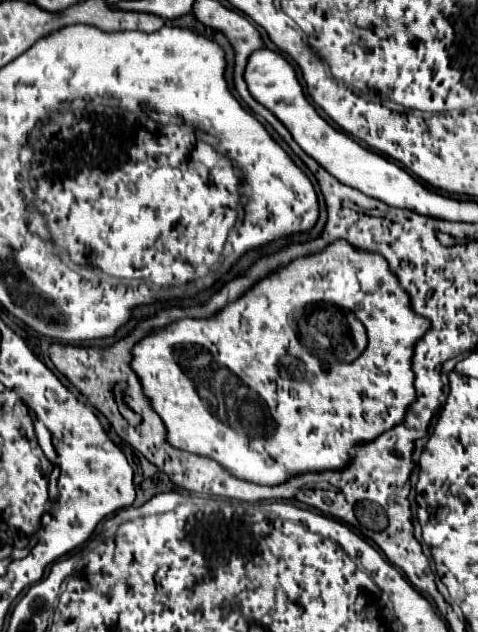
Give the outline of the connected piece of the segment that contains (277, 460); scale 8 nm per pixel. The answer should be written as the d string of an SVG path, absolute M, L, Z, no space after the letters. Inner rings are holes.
M336 241L330 247L326 247L322 253L310 255L310 257L304 257L304 259L296 259L288 267L284 267L284 269L276 271L274 275L270 275L268 279L256 283L238 301L226 305L214 319L182 319L182 321L176 321L176 323L172 323L164 329L158 329L156 333L148 335L132 351L132 355L134 355L132 369L140 377L144 393L152 399L154 411L162 417L162 421L168 429L170 445L174 445L176 449L182 449L182 451L192 451L192 453L198 453L198 455L212 457L214 461L218 461L222 467L226 467L228 471L232 471L240 479L254 481L254 483L264 483L264 485L278 485L278 483L284 483L288 477L292 477L296 473L342 469L350 461L350 449L352 449L354 443L372 441L380 433L398 425L404 419L404 413L406 413L408 405L416 397L414 395L414 385L412 385L414 373L410 369L412 349L414 349L414 343L422 337L422 333L428 331L428 327L430 327L428 321L424 321L422 317L412 313L408 295L400 287L394 273L388 271L388 263L386 263L384 257L380 257L376 253L358 251L346 241ZM342 309L352 311L368 331L366 349L356 359L352 359L348 363L342 361L340 331L332 331L332 323L330 323L330 319L340 319L342 317Z

